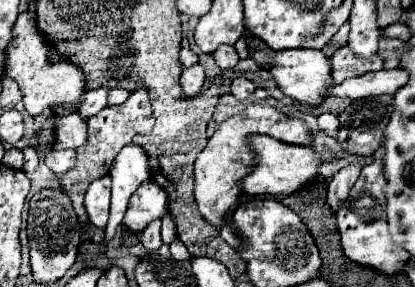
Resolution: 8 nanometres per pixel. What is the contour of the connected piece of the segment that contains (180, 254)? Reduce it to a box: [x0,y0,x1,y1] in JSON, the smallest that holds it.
[169,237,191,260]

